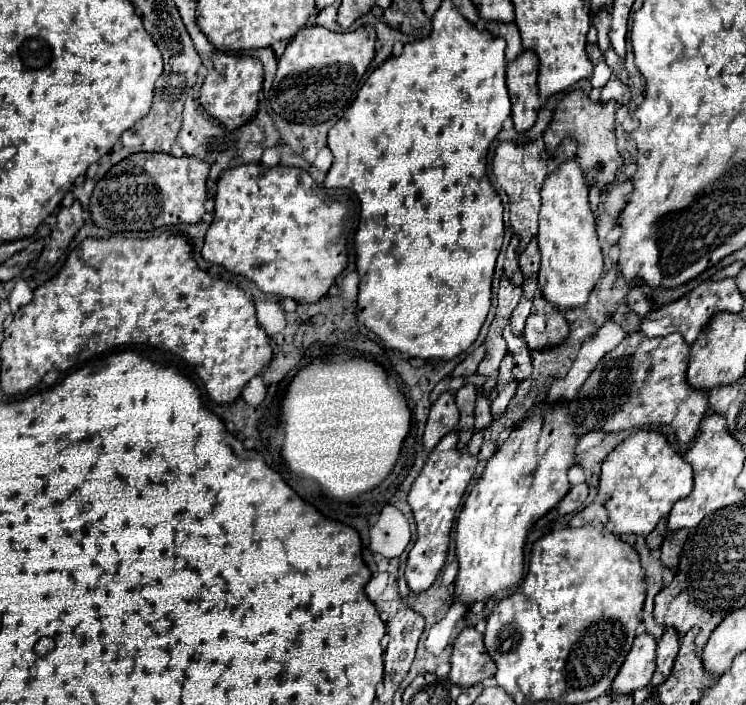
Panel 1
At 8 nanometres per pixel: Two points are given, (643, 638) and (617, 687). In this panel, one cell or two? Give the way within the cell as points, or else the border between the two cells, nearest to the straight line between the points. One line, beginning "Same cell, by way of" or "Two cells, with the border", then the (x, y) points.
Same cell, by way of (647, 652)

